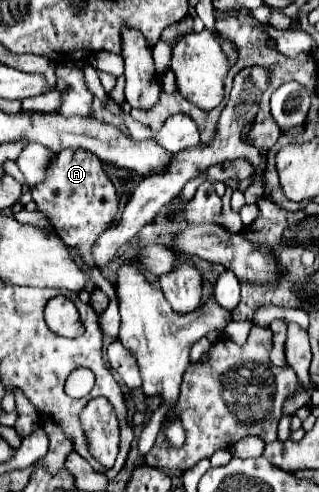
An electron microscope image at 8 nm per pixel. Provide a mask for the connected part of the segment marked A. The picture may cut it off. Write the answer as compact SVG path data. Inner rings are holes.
M64 149L62 153L54 155L46 167L46 179L32 187L32 197L38 205L38 211L50 217L60 239L68 247L82 251L82 257L86 261L92 261L92 243L116 221L120 209L118 191L110 177L102 171L102 161L84 149Z

